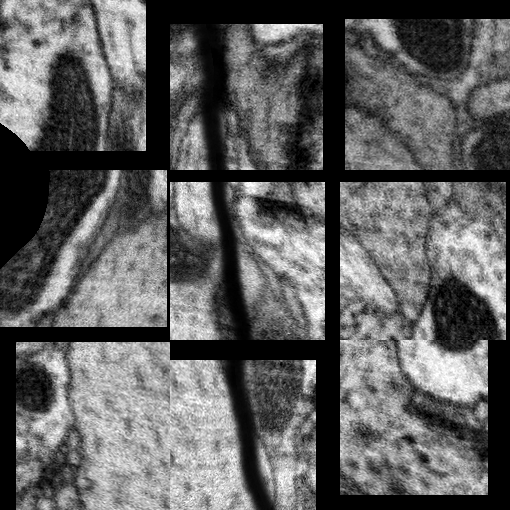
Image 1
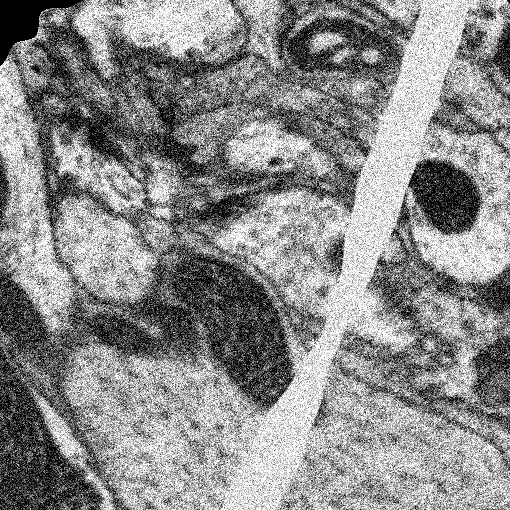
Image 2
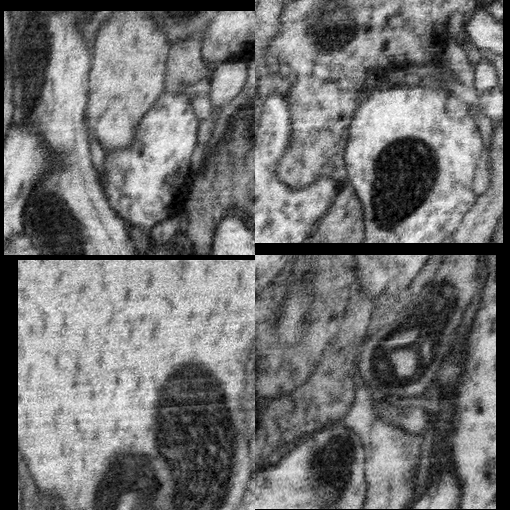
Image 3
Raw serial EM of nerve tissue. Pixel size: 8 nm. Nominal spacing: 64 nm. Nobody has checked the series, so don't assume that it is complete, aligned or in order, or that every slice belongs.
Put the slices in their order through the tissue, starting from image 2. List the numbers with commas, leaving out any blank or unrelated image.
2, 3, 1

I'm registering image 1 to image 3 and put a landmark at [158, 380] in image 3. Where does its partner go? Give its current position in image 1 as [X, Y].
[216, 364]

